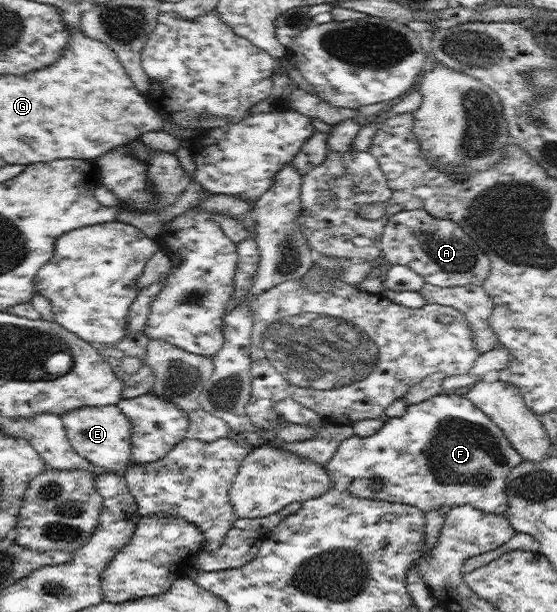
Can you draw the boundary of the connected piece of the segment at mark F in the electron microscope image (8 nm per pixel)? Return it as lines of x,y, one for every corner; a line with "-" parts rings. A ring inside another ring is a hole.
435,394
428,400
406,407
404,416
389,418
379,432
365,438
354,434
352,438
340,442
333,458
325,466
330,476
351,477
348,490
359,498
408,504
424,513
471,505
485,513
505,514
508,507
507,475
524,461
505,433
464,394
-
375,482
379,482
382,489
372,492
370,486

